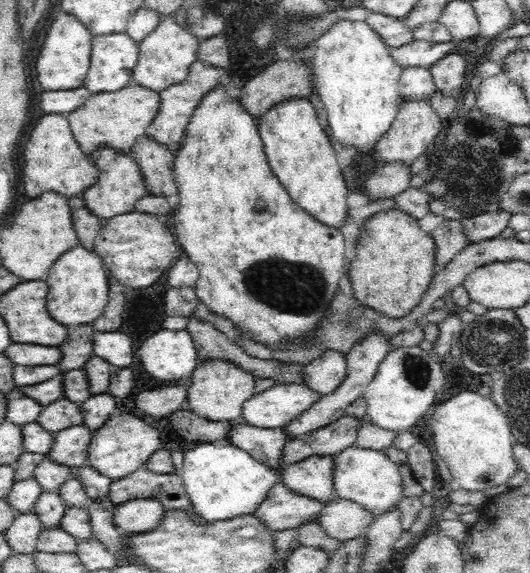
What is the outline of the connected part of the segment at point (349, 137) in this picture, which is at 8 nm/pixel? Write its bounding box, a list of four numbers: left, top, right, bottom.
[312,19,403,154]

